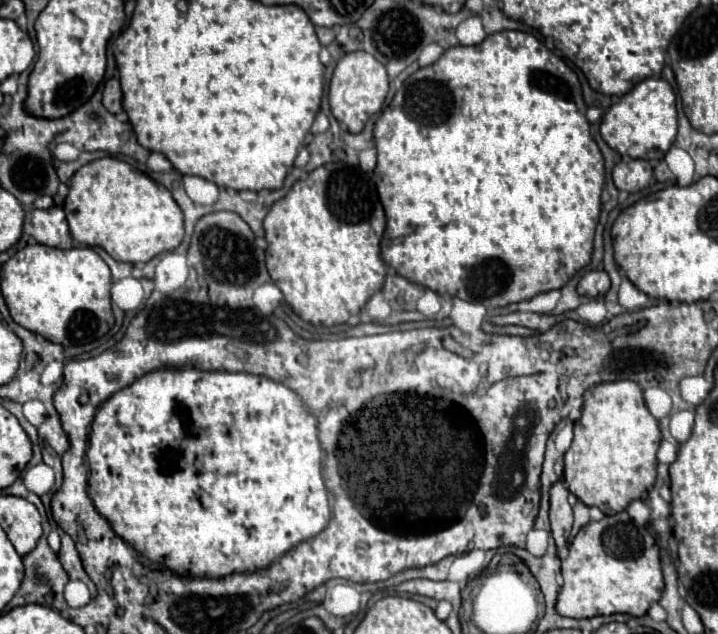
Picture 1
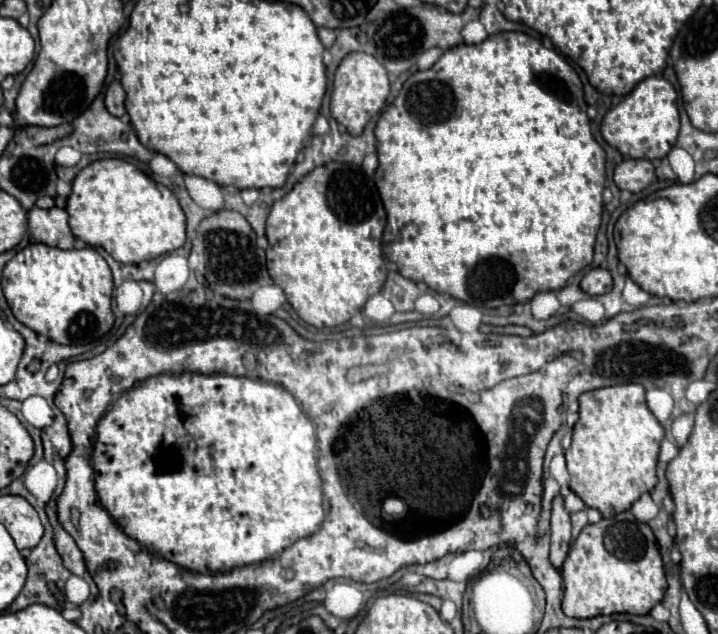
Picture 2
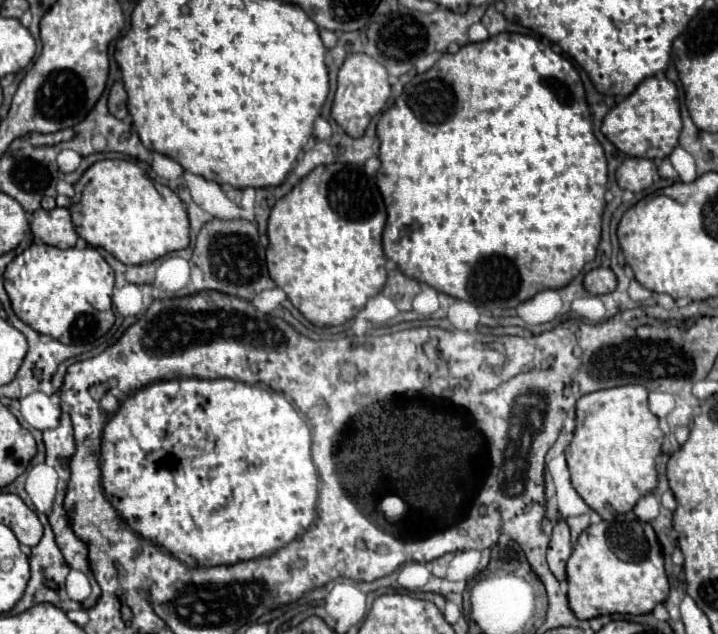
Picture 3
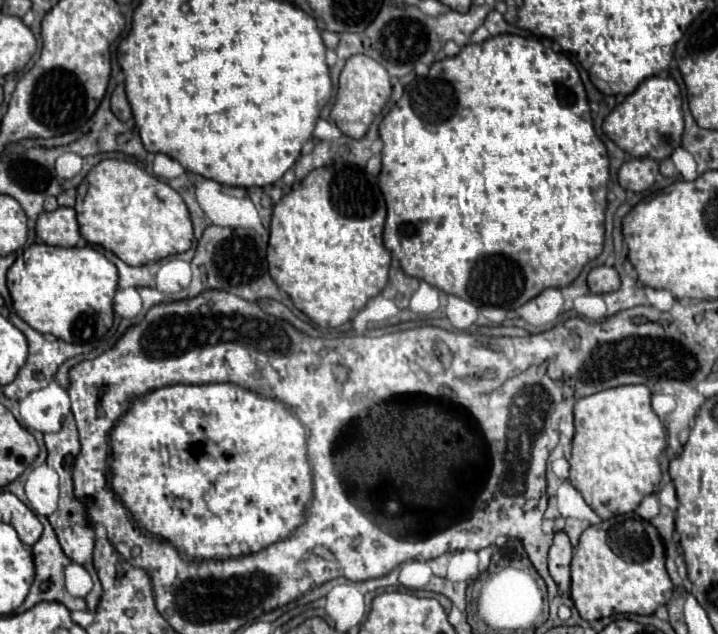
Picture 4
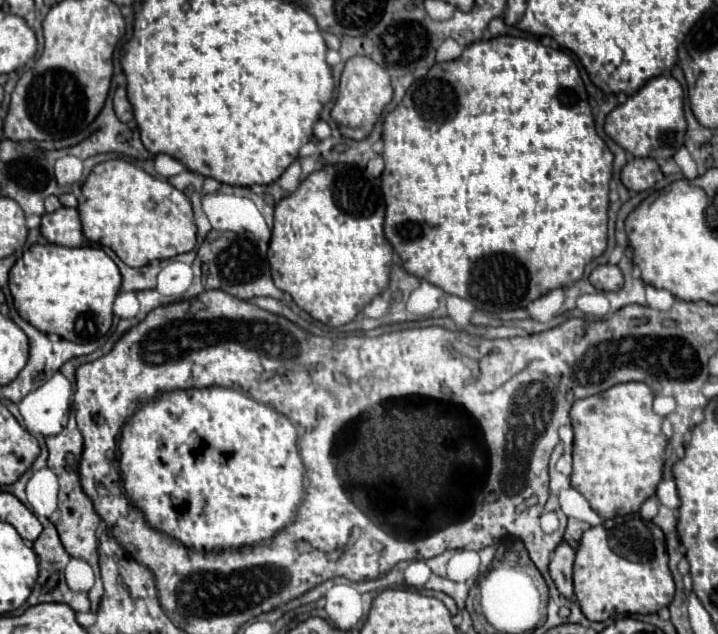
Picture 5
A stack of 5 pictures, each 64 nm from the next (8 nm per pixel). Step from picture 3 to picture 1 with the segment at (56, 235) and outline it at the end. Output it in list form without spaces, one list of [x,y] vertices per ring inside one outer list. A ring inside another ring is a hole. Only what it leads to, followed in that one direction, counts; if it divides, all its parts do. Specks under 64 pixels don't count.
[[[58,206],[48,210],[34,210],[24,220],[24,234],[32,236],[36,242],[54,248],[70,248],[72,238],[64,212]]]

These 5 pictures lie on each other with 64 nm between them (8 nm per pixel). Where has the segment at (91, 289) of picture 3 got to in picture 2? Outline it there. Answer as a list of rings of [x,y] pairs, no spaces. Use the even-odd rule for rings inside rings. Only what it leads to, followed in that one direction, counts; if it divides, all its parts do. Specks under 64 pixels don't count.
[[[28,244],[24,250],[20,250],[2,272],[2,290],[8,300],[8,306],[12,308],[12,314],[30,330],[36,334],[42,334],[58,344],[90,344],[98,338],[102,338],[112,326],[114,326],[114,314],[112,314],[112,272],[106,260],[90,246],[82,250],[60,250],[46,244]]]

